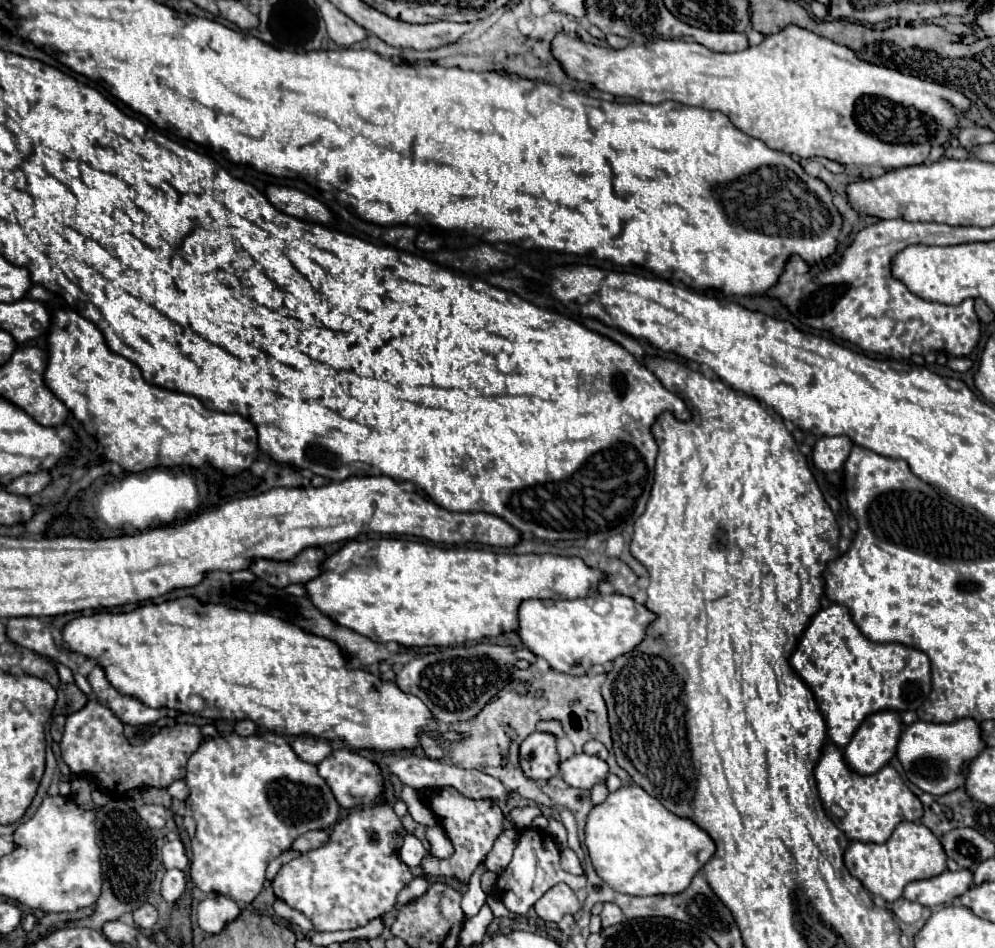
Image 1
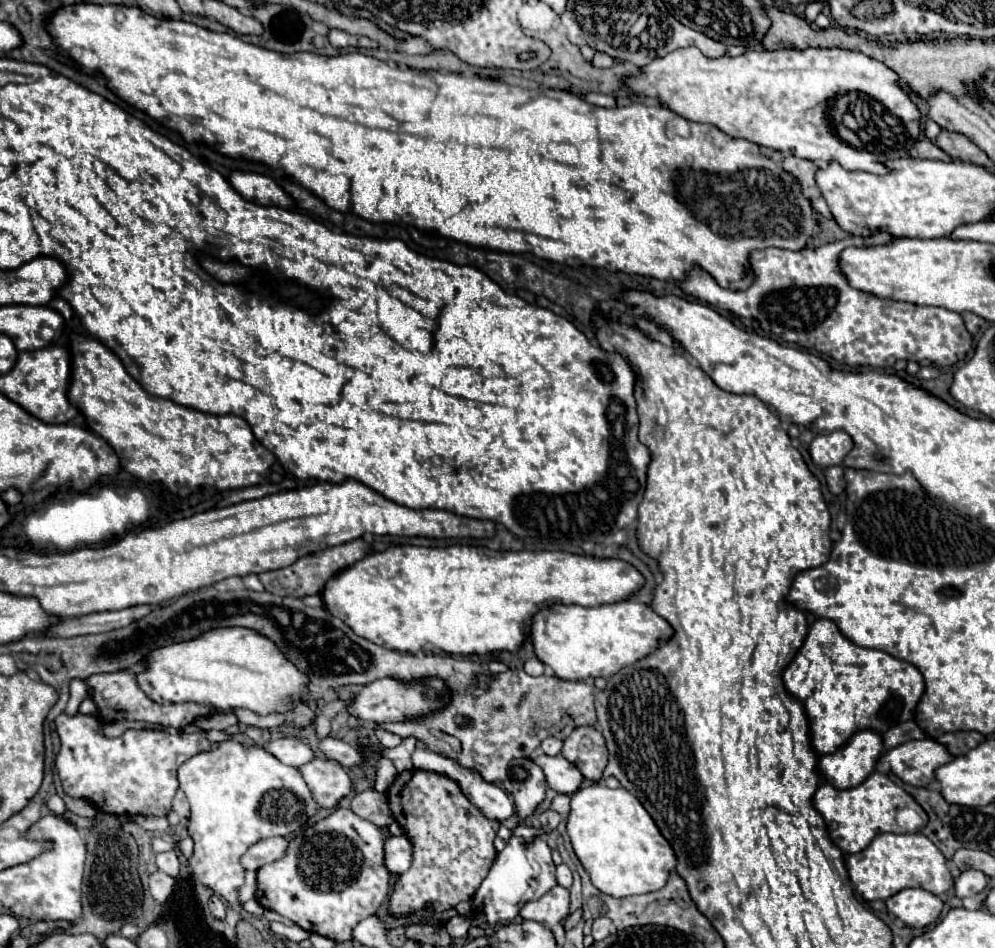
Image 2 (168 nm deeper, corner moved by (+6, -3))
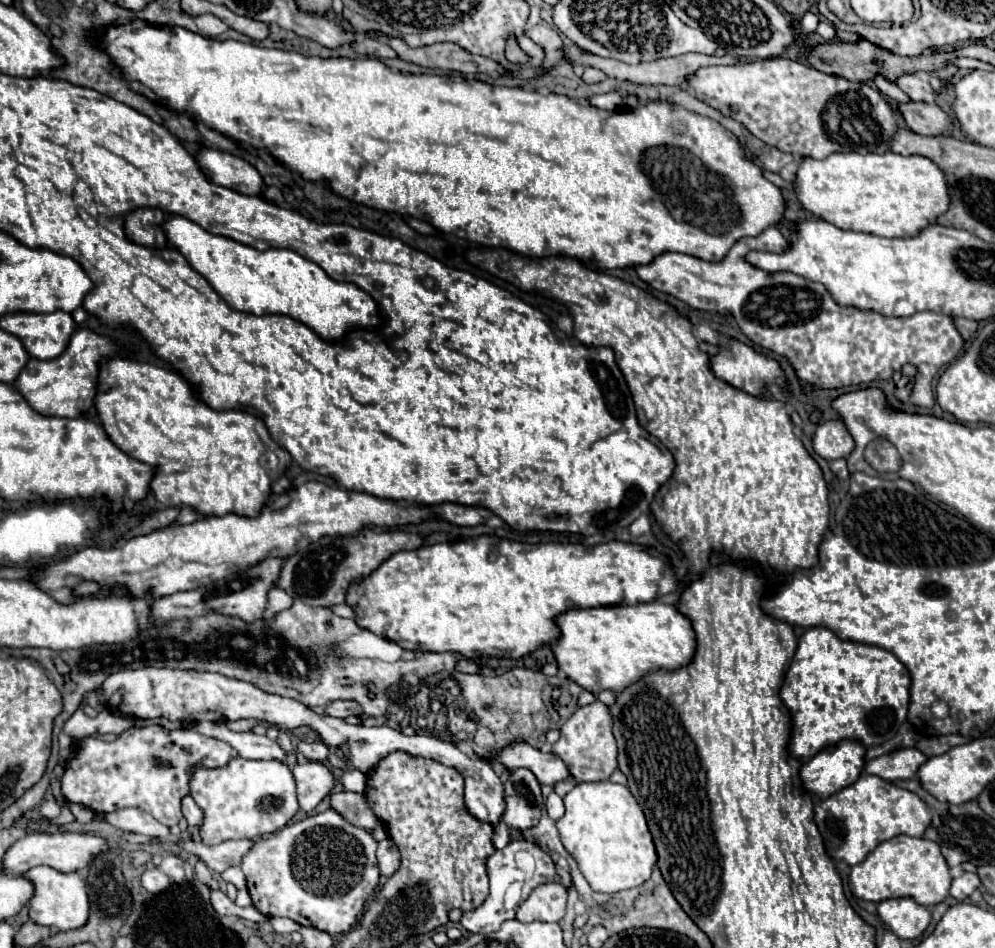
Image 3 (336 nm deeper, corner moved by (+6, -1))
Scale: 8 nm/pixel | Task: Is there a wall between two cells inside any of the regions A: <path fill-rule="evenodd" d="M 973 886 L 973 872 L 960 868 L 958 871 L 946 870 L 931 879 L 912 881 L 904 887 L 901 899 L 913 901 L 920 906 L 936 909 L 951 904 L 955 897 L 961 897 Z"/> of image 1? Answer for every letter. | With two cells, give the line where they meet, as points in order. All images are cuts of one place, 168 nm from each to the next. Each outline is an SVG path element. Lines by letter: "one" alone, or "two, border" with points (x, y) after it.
A: one

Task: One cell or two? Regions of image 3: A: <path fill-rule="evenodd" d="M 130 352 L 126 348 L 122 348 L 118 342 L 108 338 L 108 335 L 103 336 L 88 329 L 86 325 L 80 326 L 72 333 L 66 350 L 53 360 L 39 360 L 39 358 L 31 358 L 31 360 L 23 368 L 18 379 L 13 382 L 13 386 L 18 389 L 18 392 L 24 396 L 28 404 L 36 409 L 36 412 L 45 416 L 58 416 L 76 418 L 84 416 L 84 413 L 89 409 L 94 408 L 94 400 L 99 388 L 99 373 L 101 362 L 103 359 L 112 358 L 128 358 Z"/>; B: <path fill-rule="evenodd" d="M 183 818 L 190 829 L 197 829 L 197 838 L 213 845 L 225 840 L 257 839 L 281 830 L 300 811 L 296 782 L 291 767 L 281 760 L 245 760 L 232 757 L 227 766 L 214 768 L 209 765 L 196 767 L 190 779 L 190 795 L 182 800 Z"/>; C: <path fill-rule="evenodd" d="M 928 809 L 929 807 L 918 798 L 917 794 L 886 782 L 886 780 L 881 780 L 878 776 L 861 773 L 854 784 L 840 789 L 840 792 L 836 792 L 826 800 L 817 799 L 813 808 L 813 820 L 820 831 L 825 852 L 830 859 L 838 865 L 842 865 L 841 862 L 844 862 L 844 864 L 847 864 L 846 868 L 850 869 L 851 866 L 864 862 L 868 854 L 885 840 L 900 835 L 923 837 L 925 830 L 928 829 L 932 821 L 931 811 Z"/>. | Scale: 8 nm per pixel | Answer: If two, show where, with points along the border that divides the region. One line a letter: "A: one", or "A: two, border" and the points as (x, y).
A: one
B: two, border (190, 794), (203, 811), (203, 820), (197, 829)
C: one

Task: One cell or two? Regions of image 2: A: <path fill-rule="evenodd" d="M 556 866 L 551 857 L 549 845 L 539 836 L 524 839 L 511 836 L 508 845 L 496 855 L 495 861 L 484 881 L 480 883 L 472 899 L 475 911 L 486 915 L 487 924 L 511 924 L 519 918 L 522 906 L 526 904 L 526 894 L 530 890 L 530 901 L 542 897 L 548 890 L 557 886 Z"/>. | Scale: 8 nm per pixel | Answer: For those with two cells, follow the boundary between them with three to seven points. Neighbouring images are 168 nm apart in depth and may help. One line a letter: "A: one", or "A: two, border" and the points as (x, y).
A: one

